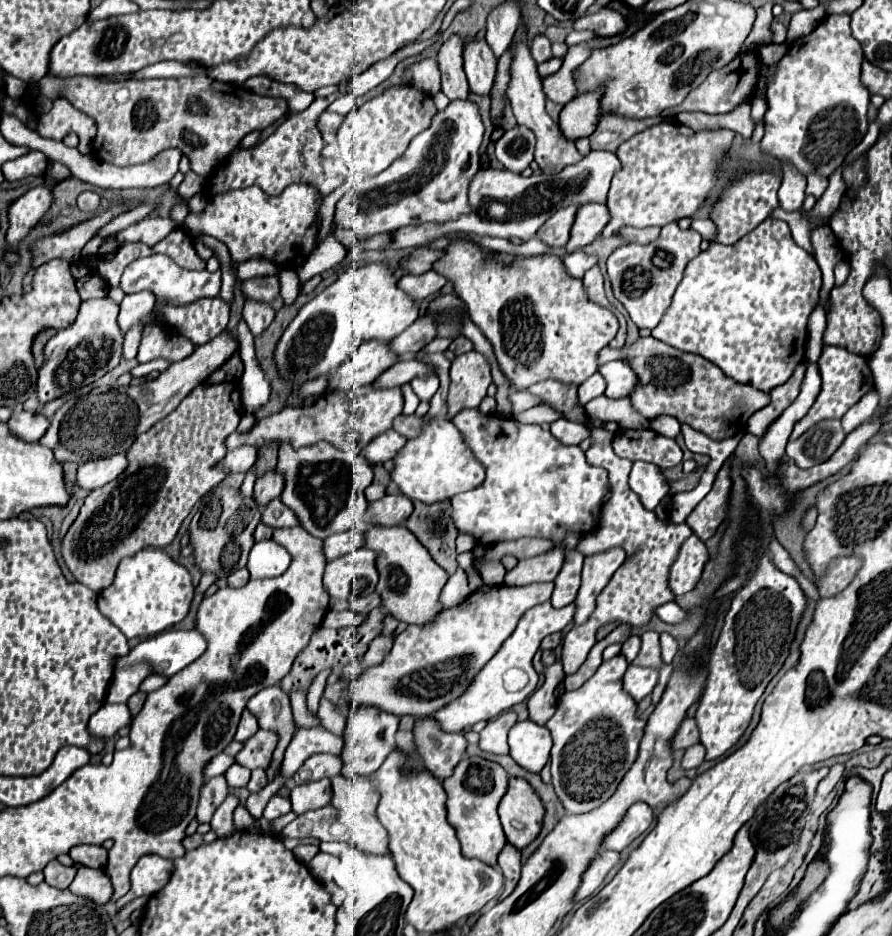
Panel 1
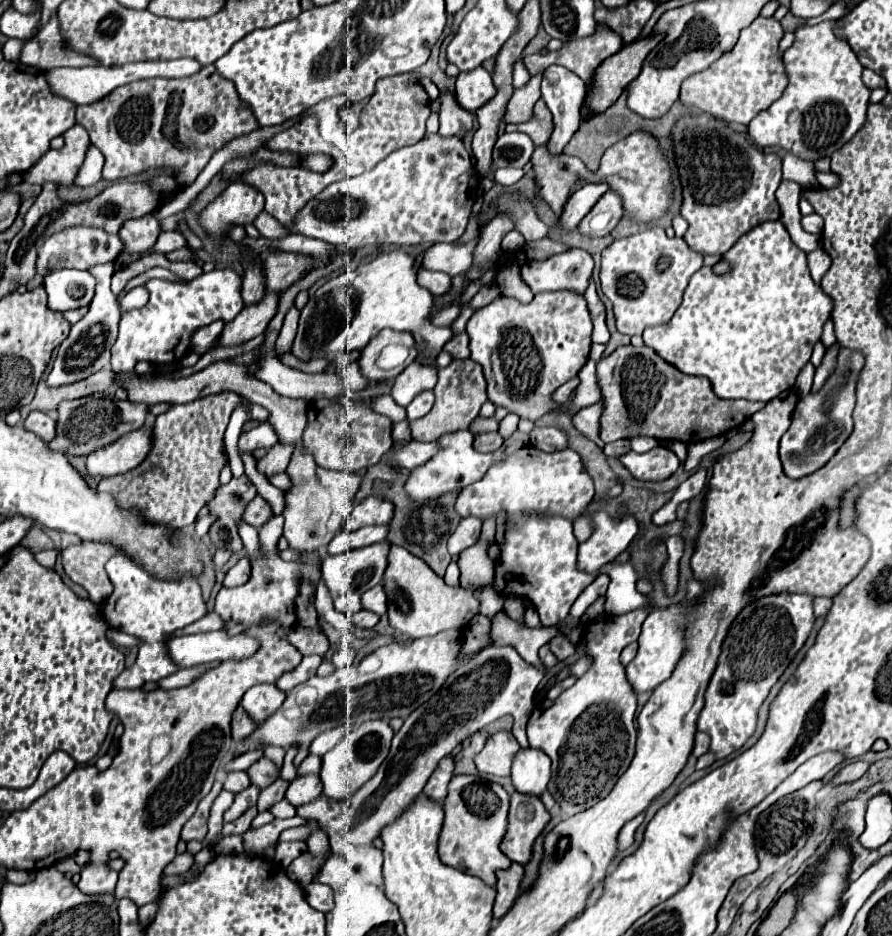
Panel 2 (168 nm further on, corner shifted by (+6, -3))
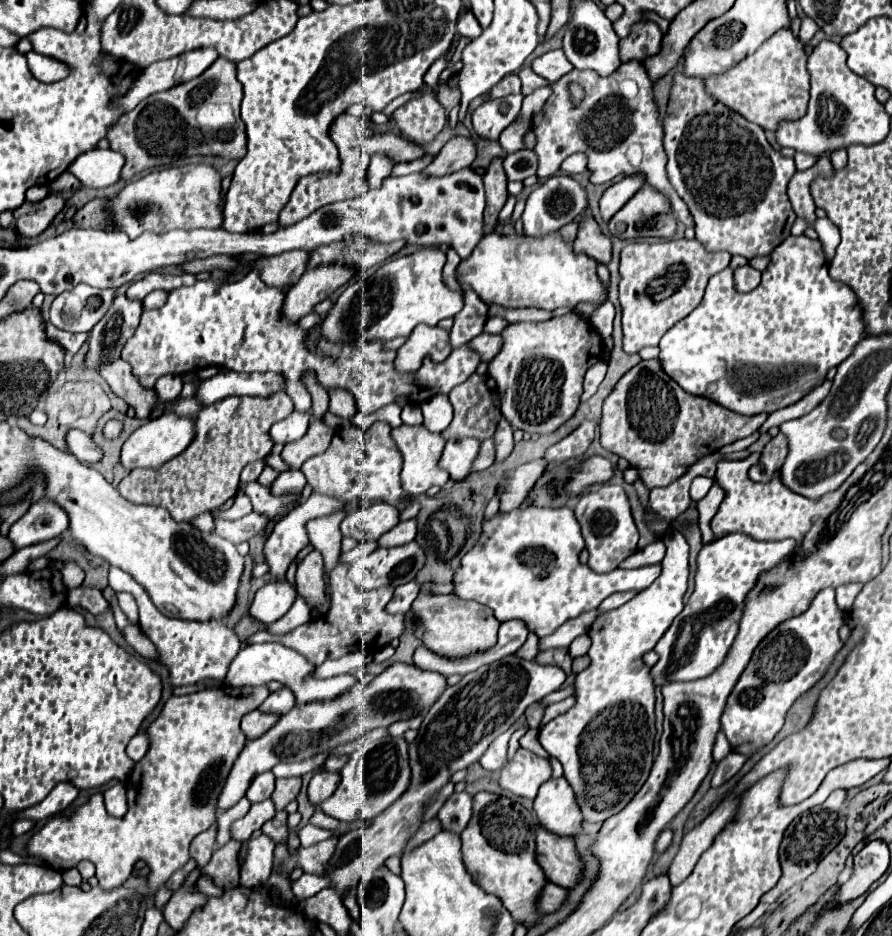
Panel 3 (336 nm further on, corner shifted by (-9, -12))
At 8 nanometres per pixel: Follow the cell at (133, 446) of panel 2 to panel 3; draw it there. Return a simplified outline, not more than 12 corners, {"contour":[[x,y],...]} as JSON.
{"contour":[[194,418],[148,420],[122,448],[122,466],[158,468],[194,440]]}

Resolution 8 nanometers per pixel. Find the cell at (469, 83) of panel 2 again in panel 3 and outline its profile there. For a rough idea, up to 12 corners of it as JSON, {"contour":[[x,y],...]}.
{"contour":[[524,97],[488,100],[472,114],[476,136],[498,140],[518,116]]}

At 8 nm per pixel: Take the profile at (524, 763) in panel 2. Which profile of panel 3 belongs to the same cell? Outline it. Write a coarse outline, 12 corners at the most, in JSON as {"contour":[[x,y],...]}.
{"contour":[[566,778],[540,786],[538,822],[556,836],[582,834],[582,812]]}

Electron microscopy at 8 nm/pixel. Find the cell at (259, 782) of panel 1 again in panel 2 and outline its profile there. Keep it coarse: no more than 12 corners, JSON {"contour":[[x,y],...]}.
{"contour":[[249,785],[235,795],[225,821],[235,821],[243,811],[257,803],[261,789]]}

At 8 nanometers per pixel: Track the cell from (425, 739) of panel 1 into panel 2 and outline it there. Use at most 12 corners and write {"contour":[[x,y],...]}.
{"contour":[[445,755],[423,793],[441,803],[453,777],[453,755]]}

